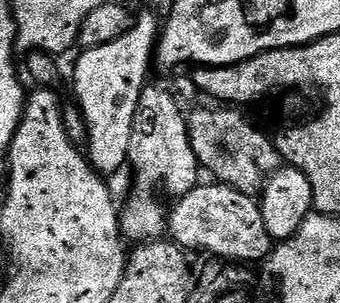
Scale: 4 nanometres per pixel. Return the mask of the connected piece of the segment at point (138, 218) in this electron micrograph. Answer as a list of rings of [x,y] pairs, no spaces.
[[[146,85],[138,97],[138,110],[130,129],[127,166],[132,167],[136,188],[128,195],[128,204],[119,212],[119,234],[133,244],[159,239],[168,226],[169,208],[160,200],[160,191],[172,197],[190,193],[201,182],[202,168],[191,147],[188,121],[180,112],[180,103],[164,87]]]

